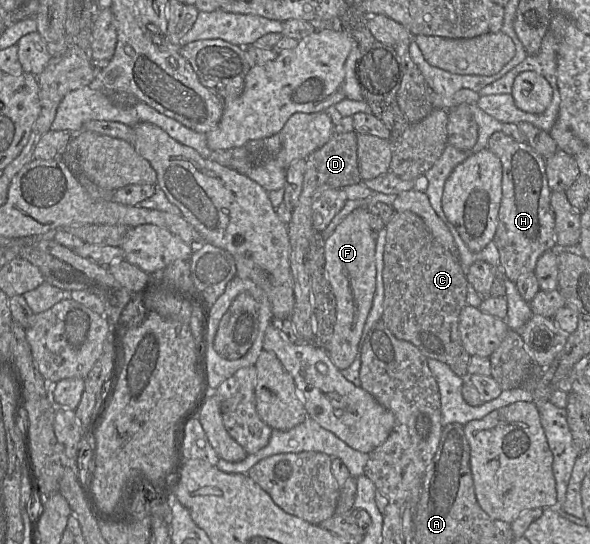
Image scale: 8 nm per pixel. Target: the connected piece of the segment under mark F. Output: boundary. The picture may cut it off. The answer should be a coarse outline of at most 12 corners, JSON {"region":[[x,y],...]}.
{"region":[[356,208],[324,241],[336,322],[326,351],[354,362],[376,291],[376,235]]}

